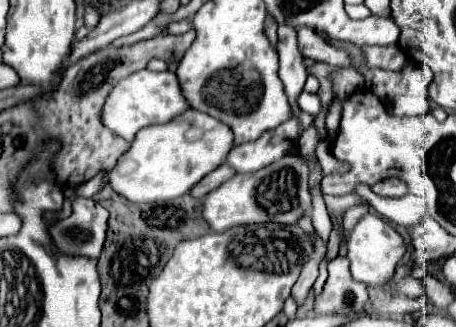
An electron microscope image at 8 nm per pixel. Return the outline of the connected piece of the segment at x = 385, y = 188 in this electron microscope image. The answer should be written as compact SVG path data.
M386 178L386 180L380 180L372 186L372 190L380 196L402 196L408 192L406 184L400 180L400 178Z

